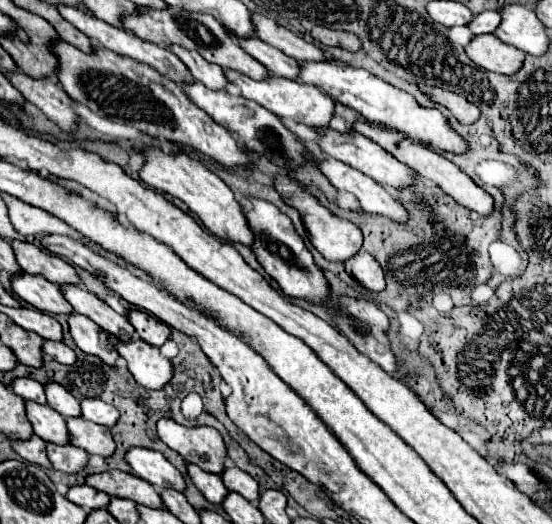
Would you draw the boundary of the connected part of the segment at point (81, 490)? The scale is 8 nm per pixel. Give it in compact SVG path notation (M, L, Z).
M87 484L71 486L67 492L67 498L71 502L79 504L81 508L105 508L109 504L109 494L105 494L101 490L93 490Z

